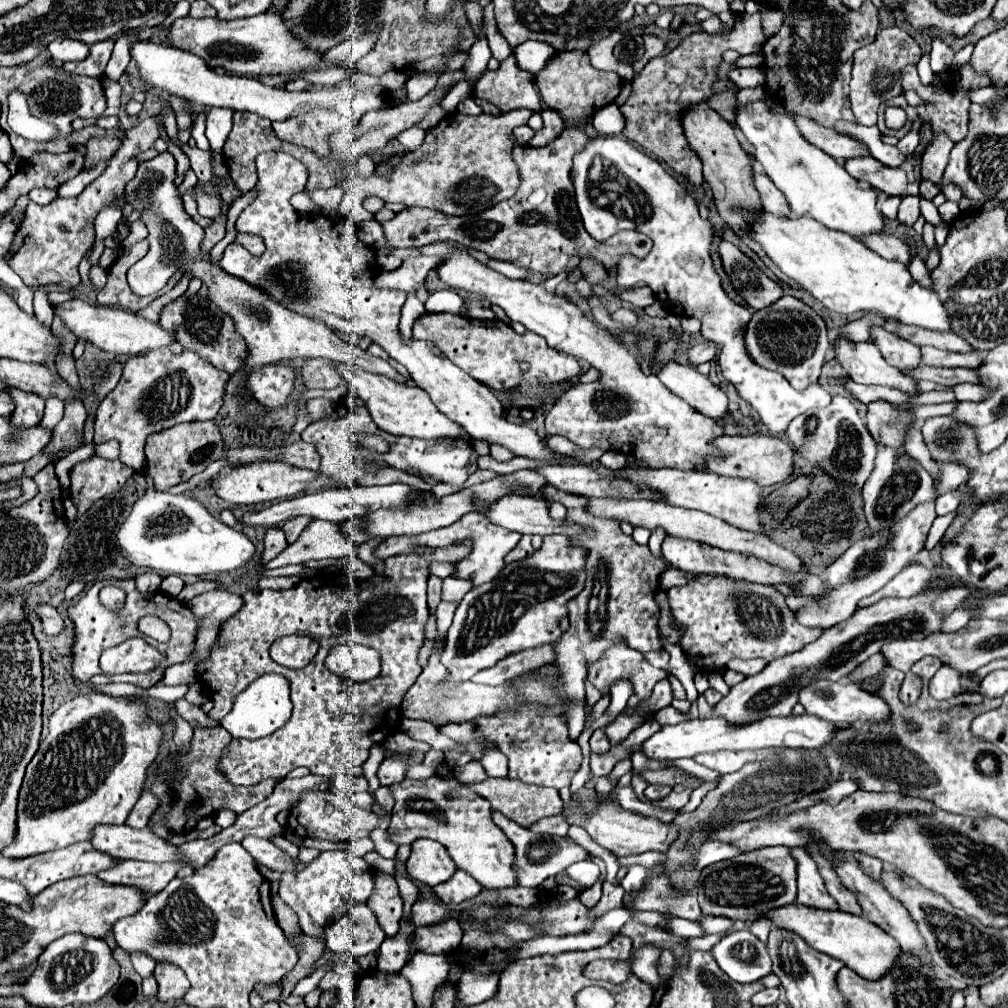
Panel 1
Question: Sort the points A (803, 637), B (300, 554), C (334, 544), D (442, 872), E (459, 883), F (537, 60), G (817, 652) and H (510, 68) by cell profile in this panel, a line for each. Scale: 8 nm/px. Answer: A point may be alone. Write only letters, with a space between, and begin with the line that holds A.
A
B C
D
E
F
G
H

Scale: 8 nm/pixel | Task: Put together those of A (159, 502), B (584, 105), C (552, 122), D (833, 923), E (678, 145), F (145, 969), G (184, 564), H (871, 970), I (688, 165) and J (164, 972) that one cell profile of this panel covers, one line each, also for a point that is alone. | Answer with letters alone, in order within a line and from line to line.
A G
B
C
D H
E I
F
J

